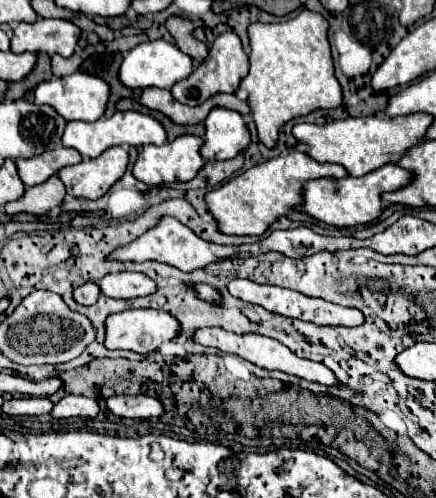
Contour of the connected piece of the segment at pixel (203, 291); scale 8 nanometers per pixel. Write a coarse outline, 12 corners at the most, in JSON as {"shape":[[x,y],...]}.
{"shape":[[205,283],[189,285],[201,301],[219,305],[219,291]]}

